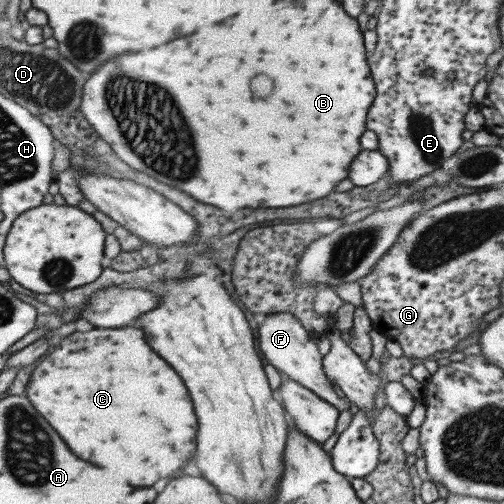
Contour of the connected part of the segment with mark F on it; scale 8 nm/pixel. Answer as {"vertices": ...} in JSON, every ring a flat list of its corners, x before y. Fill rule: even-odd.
{"vertices":[[276,312,276,314,266,315,264,322,260,324,258,329,260,352,281,375,308,388,319,398,338,409,338,412,348,410,350,409,350,402,343,400,336,394,333,383,326,377,322,360,323,355,318,351,314,337,302,326,302,322,298,318,294,318,290,312]]}

